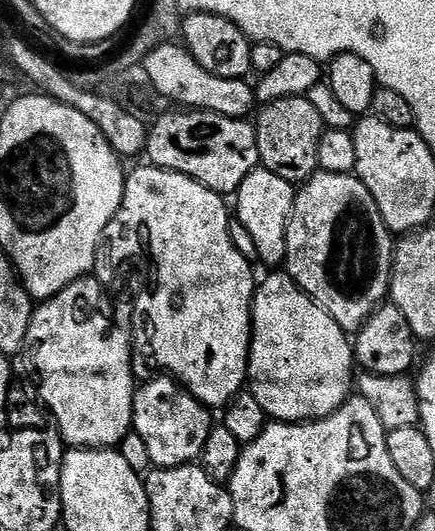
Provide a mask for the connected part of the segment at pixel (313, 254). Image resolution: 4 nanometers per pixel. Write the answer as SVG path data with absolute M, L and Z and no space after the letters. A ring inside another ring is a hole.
M317 172L296 191L292 219L288 221L286 273L337 322L345 334L355 336L376 310L385 305L392 288L394 235L382 220L366 184L350 174Z

